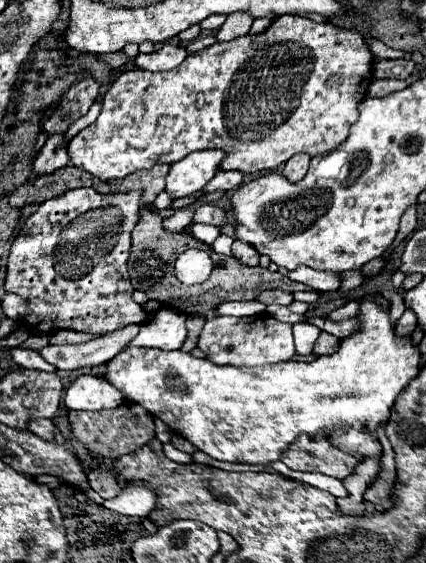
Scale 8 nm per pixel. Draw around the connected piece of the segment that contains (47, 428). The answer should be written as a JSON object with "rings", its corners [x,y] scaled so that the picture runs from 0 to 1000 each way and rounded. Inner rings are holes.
{"rings":[[[92,744],[92,748],[73,748],[73,755],[63,755],[63,758],[68,758],[73,769],[82,769],[87,776],[96,776],[106,783],[124,783],[124,776],[129,776],[129,755],[124,755],[124,748]]]}

